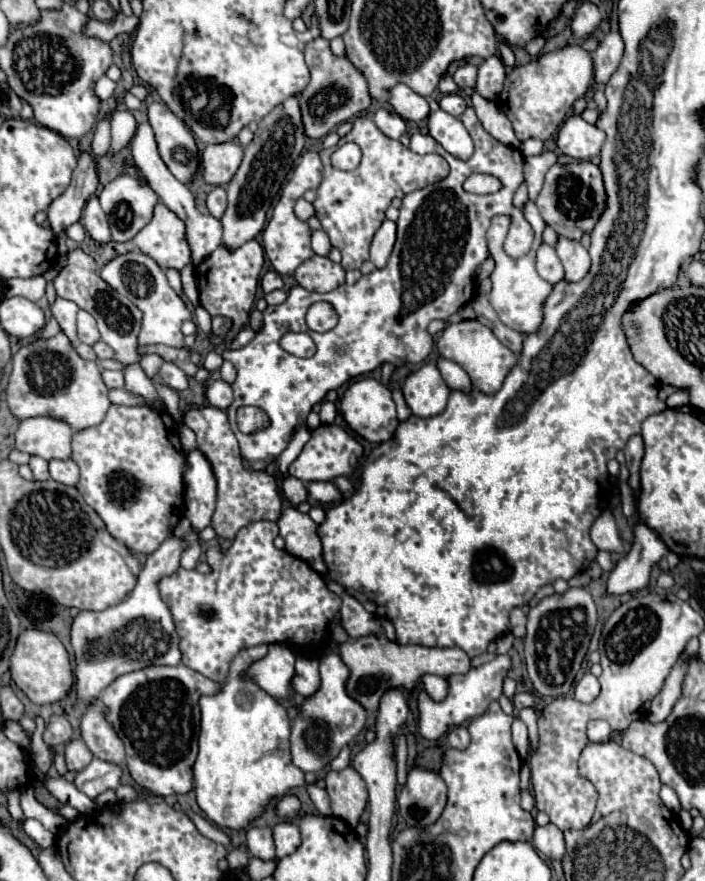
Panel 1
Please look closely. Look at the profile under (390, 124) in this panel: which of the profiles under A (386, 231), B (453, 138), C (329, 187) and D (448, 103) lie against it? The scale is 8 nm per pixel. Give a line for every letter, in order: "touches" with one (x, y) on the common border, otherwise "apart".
A: apart
B: apart
C: touches (380, 130)
D: apart

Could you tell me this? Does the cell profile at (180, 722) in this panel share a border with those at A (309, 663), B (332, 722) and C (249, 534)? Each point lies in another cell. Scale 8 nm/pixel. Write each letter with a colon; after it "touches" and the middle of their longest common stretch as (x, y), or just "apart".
A: apart
B: apart
C: touches (202, 674)

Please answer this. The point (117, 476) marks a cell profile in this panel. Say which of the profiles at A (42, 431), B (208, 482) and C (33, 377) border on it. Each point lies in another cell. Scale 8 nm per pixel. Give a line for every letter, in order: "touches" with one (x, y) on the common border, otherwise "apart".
A: touches (71, 444)
B: touches (183, 485)
C: touches (97, 424)

